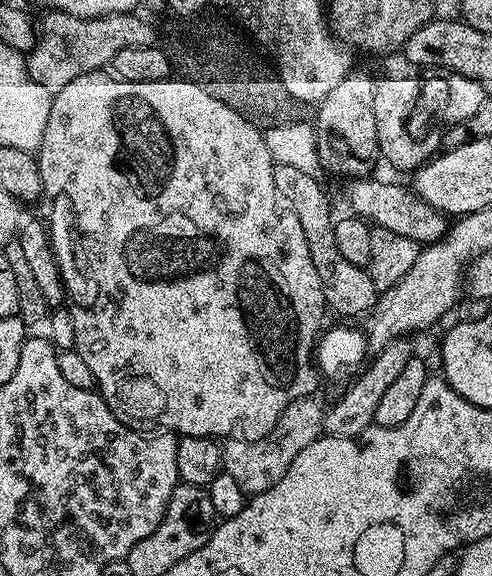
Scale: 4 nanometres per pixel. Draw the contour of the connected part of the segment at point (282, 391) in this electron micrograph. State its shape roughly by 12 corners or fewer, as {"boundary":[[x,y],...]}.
{"boundary":[[78,75],[108,199],[76,353],[141,431],[261,441],[326,314],[264,134]]}

